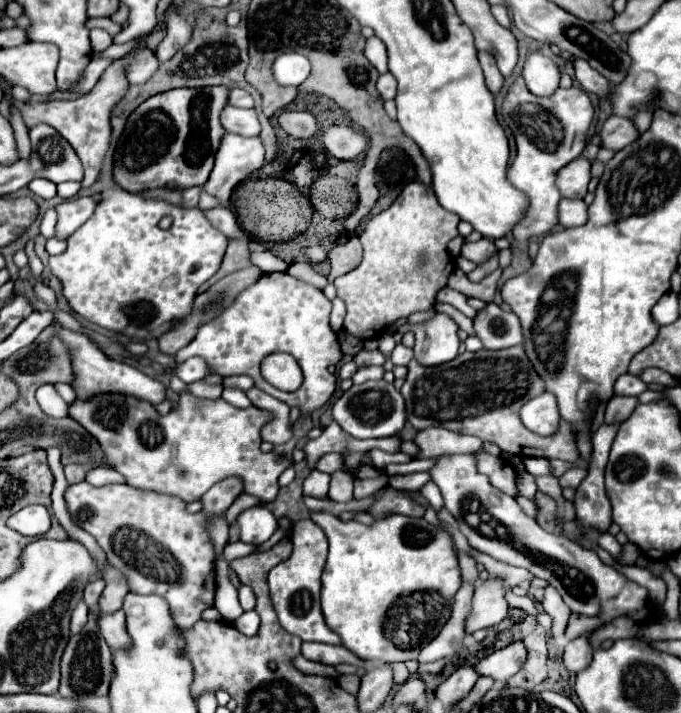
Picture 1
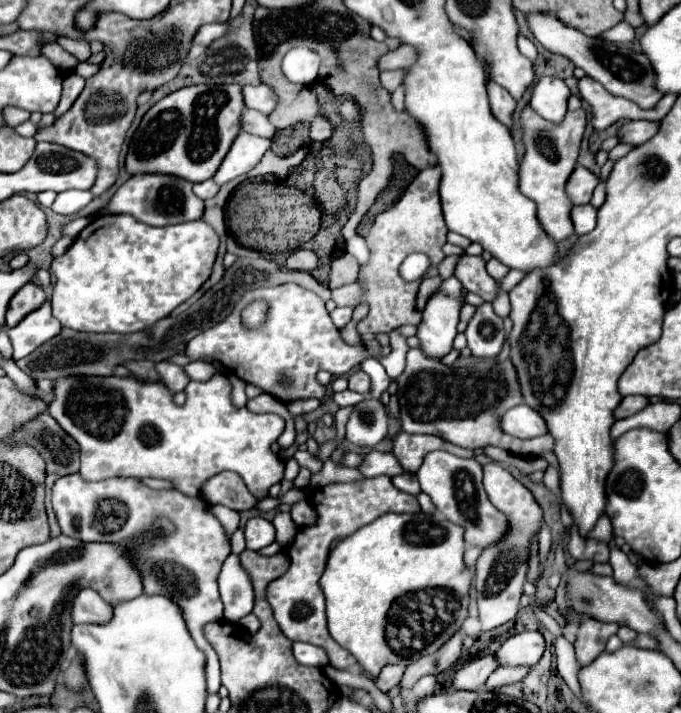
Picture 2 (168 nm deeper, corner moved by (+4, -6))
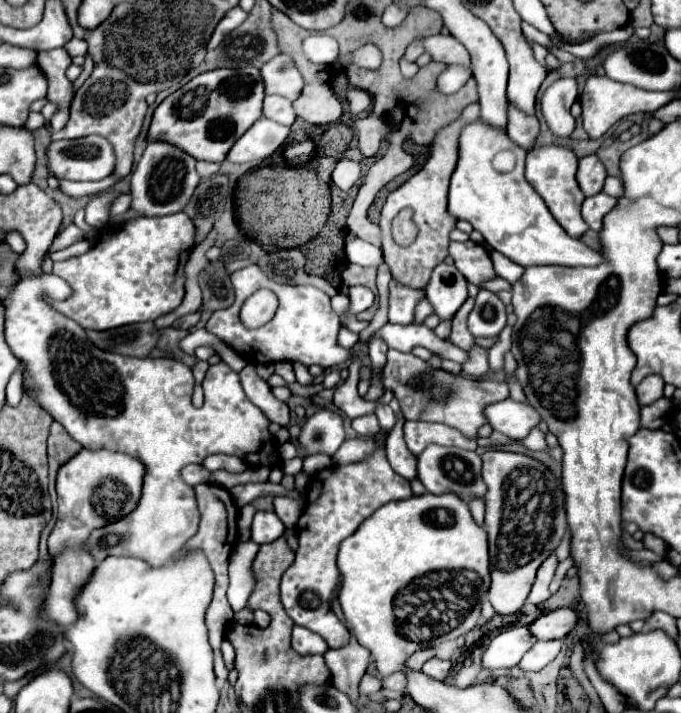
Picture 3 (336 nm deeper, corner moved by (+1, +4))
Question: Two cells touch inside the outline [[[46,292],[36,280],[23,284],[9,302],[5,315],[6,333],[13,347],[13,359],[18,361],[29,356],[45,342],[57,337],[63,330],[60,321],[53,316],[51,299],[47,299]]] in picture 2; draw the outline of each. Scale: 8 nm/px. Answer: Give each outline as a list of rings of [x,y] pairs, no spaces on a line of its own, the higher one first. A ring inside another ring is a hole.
[[[36,280],[23,284],[9,302],[5,315],[7,328],[16,326],[29,312],[40,308],[47,299],[46,295],[44,288]]]
[[[46,299],[40,308],[29,312],[16,326],[6,329],[13,347],[13,359],[18,361],[29,356],[39,346],[57,337],[62,330],[60,321],[53,316],[51,299]]]

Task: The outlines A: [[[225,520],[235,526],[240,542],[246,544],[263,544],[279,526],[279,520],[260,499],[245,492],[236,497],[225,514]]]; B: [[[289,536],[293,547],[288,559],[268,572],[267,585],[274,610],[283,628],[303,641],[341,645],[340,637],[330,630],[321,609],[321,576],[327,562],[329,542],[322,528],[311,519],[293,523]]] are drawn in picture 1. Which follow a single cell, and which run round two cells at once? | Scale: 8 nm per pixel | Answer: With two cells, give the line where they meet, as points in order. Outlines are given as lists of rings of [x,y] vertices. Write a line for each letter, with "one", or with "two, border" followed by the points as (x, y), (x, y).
A: two, border (260, 503), (246, 507), (234, 519), (233, 524)
B: one

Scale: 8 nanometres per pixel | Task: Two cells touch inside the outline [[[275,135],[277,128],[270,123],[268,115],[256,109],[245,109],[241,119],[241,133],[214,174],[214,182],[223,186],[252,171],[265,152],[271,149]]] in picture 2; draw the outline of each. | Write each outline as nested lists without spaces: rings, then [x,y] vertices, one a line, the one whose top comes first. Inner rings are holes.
[[[245,109],[241,119],[241,132],[274,139],[274,136],[277,135],[277,128],[270,123],[268,115],[256,109]]]
[[[241,132],[214,174],[214,182],[223,186],[252,171],[262,160],[265,152],[271,149],[271,145],[272,139]]]

